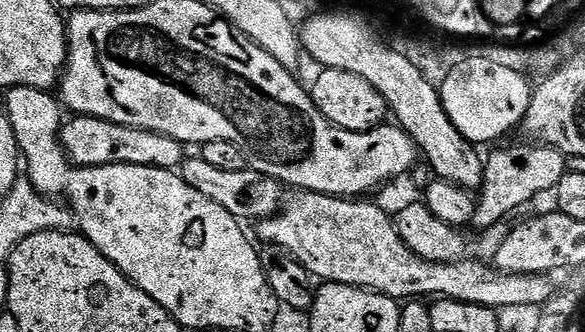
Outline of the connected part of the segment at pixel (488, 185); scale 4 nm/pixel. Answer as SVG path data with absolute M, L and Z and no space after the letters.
M526 143L499 149L486 158L483 167L483 184L477 193L477 204L471 225L479 229L491 229L502 217L510 215L514 209L530 203L542 193L550 194L558 181L568 172L569 165L563 154L547 145Z

